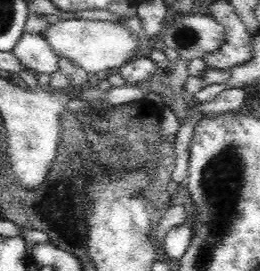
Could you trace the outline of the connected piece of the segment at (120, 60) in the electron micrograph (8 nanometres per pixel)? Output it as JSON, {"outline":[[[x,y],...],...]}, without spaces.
{"outline":[[[63,19],[55,24],[49,24],[42,34],[49,41],[55,54],[69,57],[71,61],[93,74],[104,70],[116,71],[120,66],[127,64],[142,46],[139,37],[133,35],[119,21]]]}

